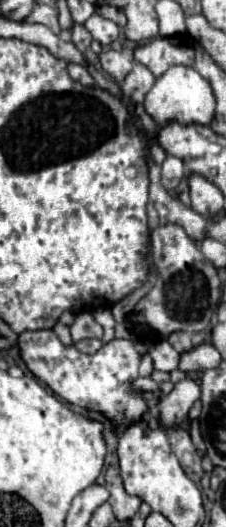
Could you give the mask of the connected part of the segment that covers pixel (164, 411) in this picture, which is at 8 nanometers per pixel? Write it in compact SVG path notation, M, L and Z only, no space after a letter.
M183 378L181 382L175 384L175 388L161 398L159 402L159 412L161 412L161 422L163 426L177 426L187 418L189 408L199 400L201 388L195 380Z

